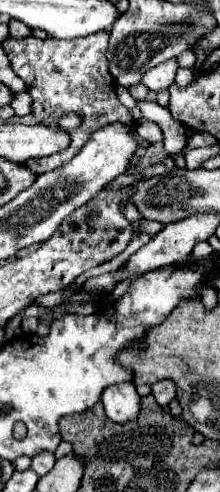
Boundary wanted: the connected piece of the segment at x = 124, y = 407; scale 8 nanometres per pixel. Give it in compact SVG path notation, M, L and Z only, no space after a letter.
M131 381L109 385L101 395L101 403L105 415L115 423L131 421L139 415L139 395Z

